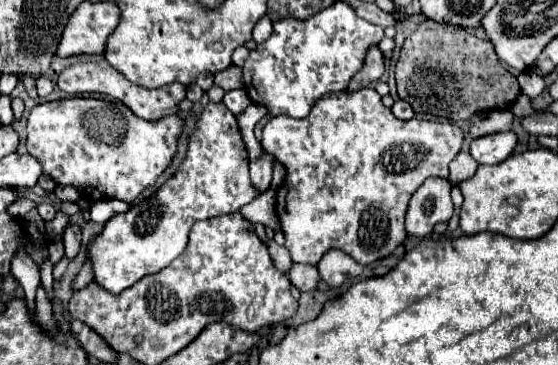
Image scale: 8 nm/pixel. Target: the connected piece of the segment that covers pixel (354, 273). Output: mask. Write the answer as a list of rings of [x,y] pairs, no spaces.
[[[328,250],[328,254],[324,254],[324,258],[318,262],[320,278],[326,280],[332,288],[344,284],[350,278],[358,278],[362,268],[364,266],[360,266],[352,256],[342,254],[342,250]]]

